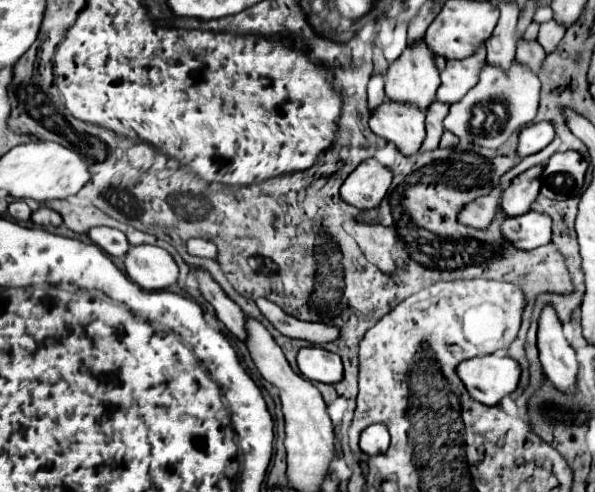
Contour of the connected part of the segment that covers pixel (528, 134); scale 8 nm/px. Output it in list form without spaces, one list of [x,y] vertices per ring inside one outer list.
[[[543,121],[543,123],[533,123],[527,125],[525,129],[521,129],[519,133],[519,143],[517,143],[517,155],[519,157],[527,157],[533,155],[537,151],[541,151],[543,147],[547,147],[555,137],[553,125]]]

